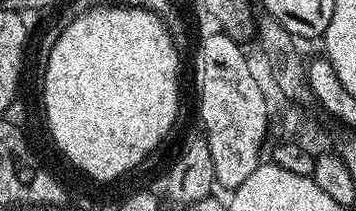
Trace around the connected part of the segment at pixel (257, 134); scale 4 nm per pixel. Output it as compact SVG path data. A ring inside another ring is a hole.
M216 32L216 34L207 34L199 42L199 51L195 54L195 82L199 85L199 118L203 121L201 130L206 134L209 142L210 155L213 156L213 172L215 173L215 181L221 187L224 186L227 192L234 192L241 184L245 184L245 180L249 180L249 176L253 176L253 172L261 165L262 156L265 154L265 146L263 150L263 141L267 138L267 98L263 95L263 90L259 87L259 82L255 79L255 74L251 71L251 66L247 63L247 58L243 55L243 50L238 41L230 38L228 34Z

